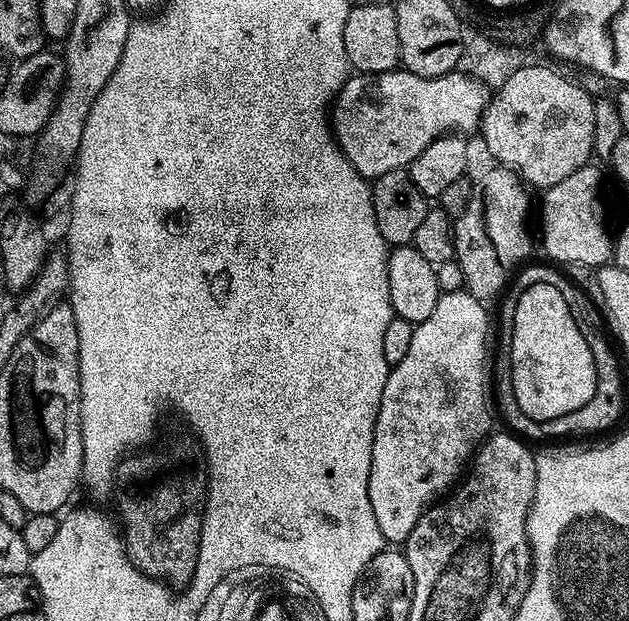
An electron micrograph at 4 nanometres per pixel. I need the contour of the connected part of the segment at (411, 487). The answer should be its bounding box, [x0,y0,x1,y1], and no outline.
[368,290,492,545]

